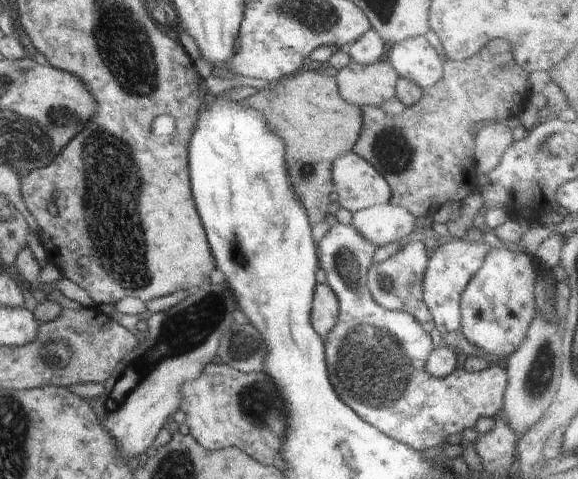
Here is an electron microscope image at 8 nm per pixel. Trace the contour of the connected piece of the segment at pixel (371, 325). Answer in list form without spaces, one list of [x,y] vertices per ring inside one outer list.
[[[340,222],[332,225],[316,249],[320,268],[325,271],[326,284],[333,290],[338,303],[337,323],[324,343],[328,378],[345,405],[391,439],[426,454],[438,452],[441,445],[447,443],[449,435],[473,428],[481,417],[499,416],[507,385],[504,365],[493,361],[488,368],[478,372],[459,368],[444,378],[429,375],[425,366],[433,350],[431,336],[410,313],[382,308],[372,298],[367,289],[366,273],[377,248],[364,240],[355,227]]]

